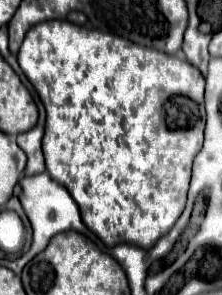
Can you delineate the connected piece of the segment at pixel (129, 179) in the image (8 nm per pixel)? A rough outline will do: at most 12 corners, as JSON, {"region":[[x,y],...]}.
{"region":[[69,20],[17,54],[45,166],[151,248],[203,146],[201,72]]}

